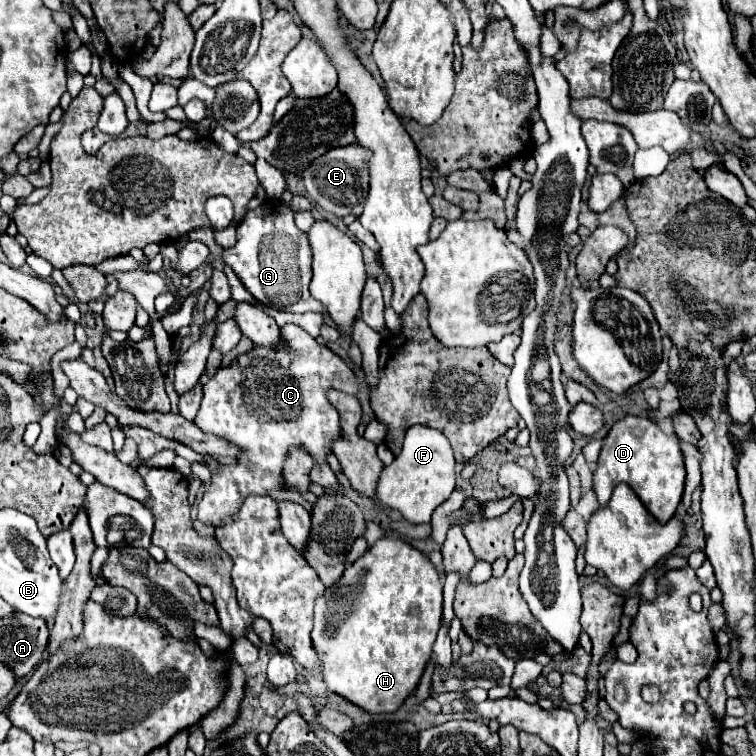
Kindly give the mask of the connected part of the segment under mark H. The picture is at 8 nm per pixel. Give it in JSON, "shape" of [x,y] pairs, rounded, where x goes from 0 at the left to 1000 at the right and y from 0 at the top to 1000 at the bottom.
{"shape":[[[501,712],[475,741],[470,741],[446,775],[430,780],[417,802],[414,852],[427,865],[427,899],[433,910],[491,944],[522,942],[549,913],[570,870],[570,857],[583,828],[586,772],[573,743],[525,712]]]}

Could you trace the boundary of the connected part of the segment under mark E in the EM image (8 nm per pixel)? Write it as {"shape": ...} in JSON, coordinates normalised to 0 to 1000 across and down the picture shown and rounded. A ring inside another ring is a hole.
{"shape":[[[478,190],[435,198],[401,228],[401,241],[409,259],[433,280],[443,286],[475,283],[475,272],[483,270],[488,254],[488,206],[491,201]]]}

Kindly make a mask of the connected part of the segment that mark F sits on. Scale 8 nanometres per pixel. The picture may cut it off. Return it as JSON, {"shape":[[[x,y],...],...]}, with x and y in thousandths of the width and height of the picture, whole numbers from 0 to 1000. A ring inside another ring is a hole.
{"shape":[[[544,563],[533,582],[530,601],[507,619],[499,643],[499,669],[515,669],[533,680],[544,693],[570,690],[573,675],[586,667],[602,648],[602,606],[594,582],[565,563]]]}

